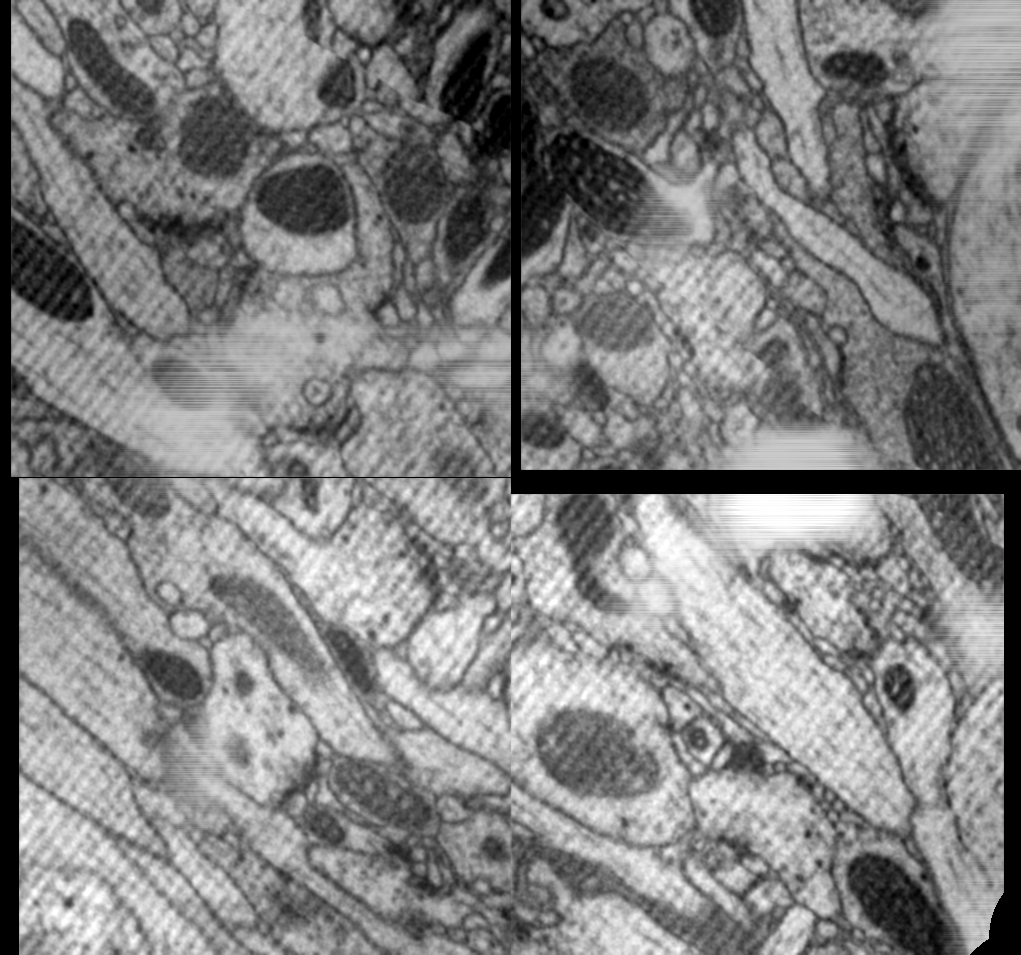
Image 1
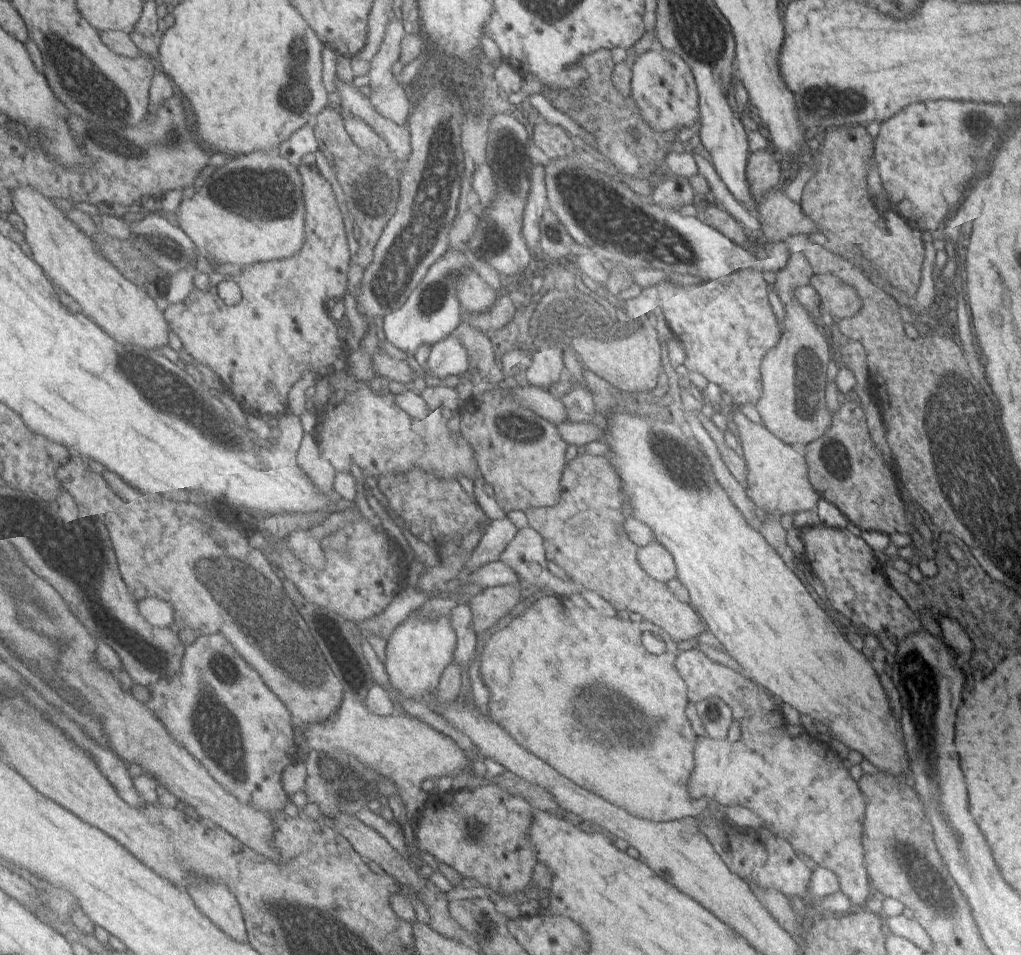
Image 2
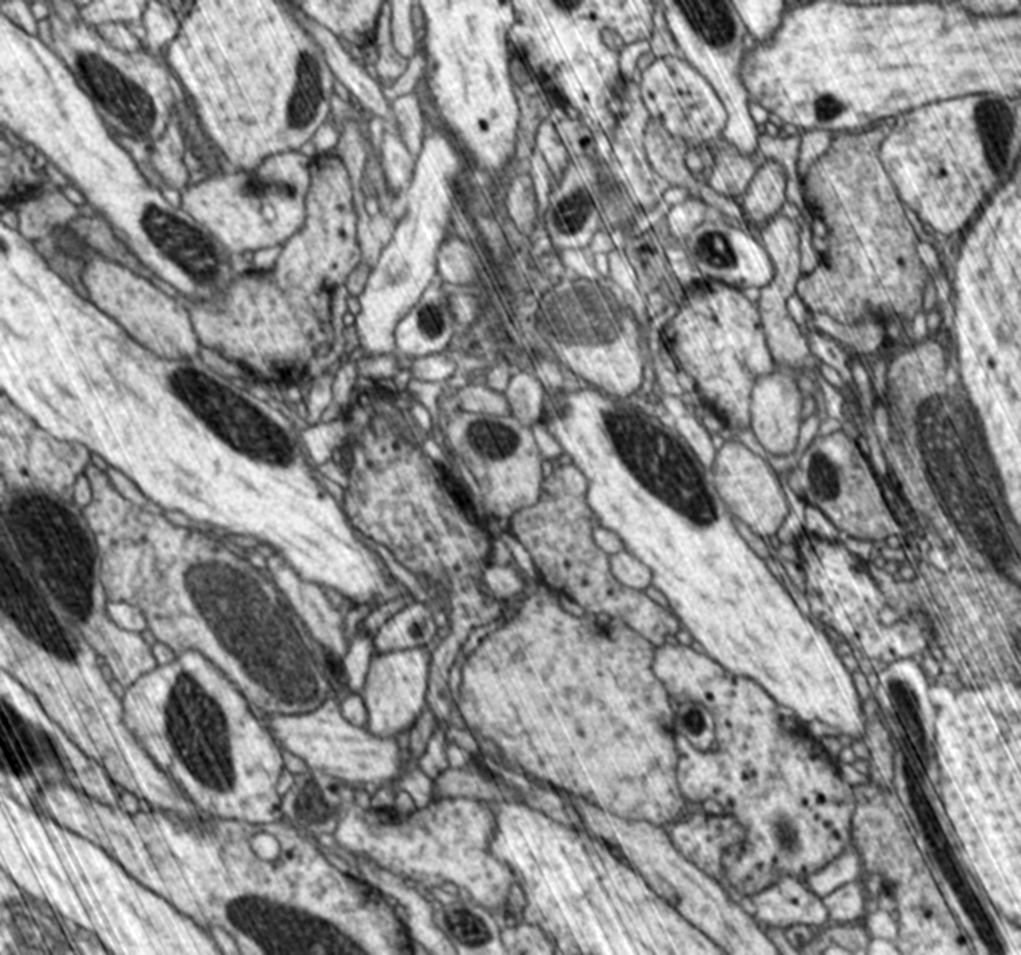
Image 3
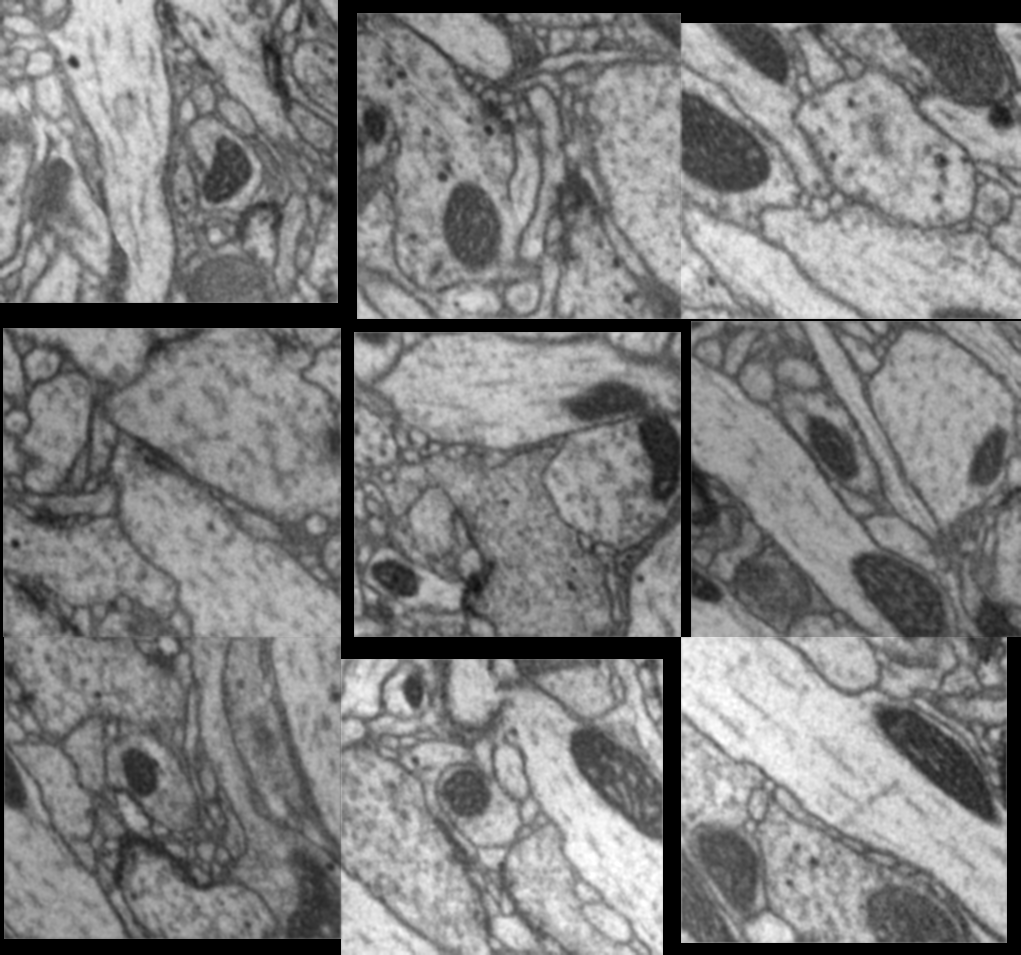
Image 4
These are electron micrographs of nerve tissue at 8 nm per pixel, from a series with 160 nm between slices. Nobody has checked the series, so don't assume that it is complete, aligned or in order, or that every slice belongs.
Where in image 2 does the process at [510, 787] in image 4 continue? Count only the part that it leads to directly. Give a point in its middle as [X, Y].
[547, 365]

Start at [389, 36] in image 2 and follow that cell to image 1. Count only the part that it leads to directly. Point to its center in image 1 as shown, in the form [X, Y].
[387, 75]

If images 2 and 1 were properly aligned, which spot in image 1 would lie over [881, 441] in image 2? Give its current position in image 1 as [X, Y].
[860, 427]

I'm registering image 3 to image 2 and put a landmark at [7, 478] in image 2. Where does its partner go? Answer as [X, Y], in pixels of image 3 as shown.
[22, 473]

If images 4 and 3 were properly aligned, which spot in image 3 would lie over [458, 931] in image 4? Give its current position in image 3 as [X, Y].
[468, 578]

